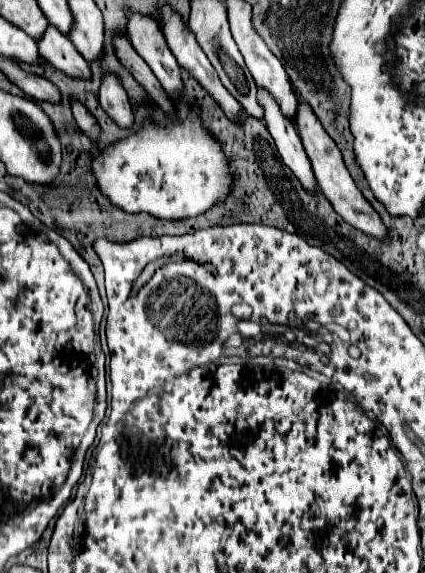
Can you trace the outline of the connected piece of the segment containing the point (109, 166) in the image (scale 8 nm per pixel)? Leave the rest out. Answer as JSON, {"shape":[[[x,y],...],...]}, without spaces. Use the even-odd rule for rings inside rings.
{"shape":[[[190,112],[188,120],[170,126],[156,126],[152,122],[144,122],[144,126],[134,136],[128,136],[126,140],[104,148],[100,158],[96,158],[92,164],[98,188],[104,196],[110,198],[112,204],[120,206],[126,212],[148,212],[156,218],[168,220],[192,218],[206,212],[218,200],[224,200],[228,196],[230,186],[234,182],[220,144],[200,128],[198,112]]]}

